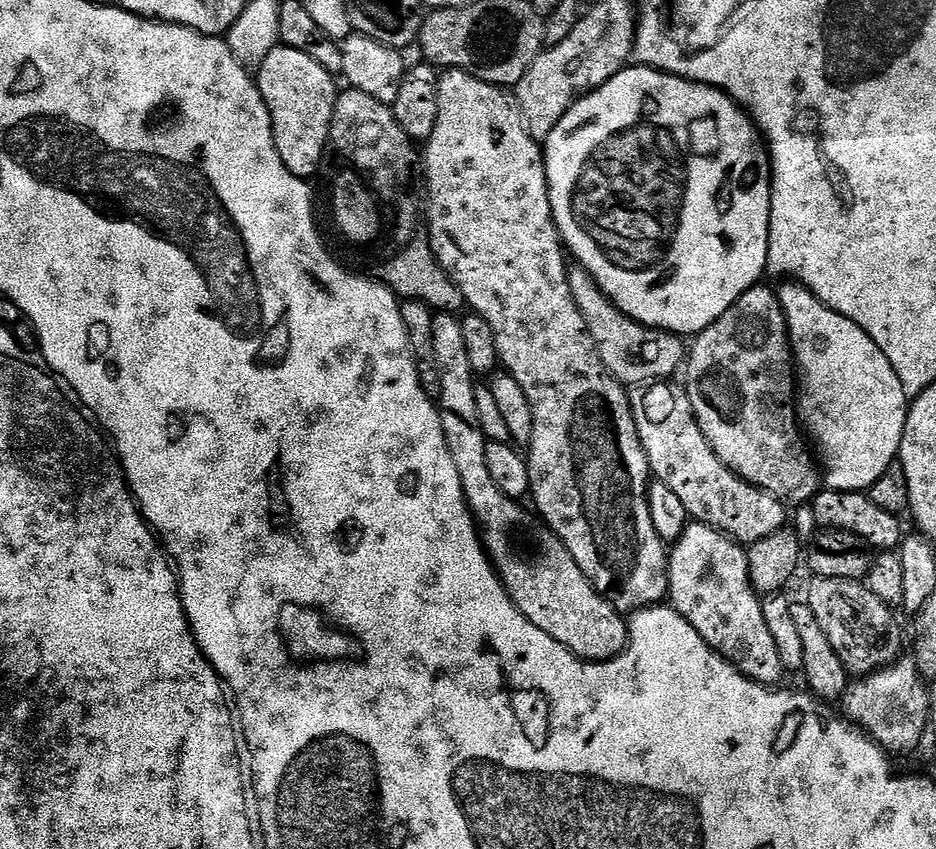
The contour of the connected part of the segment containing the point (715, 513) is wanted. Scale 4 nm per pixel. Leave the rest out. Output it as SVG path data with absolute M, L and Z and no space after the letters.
M657 382L645 387L640 400L638 396L632 406L652 476L674 490L695 523L710 526L737 544L750 546L770 538L770 534L778 534L790 520L785 501L746 482L720 461L698 426L687 387L676 383Z

